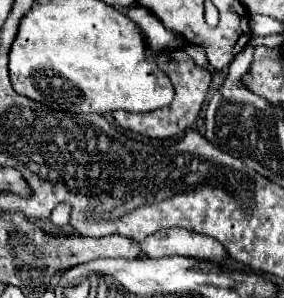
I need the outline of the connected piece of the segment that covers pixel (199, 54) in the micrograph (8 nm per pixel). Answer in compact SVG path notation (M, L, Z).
M186 45L184 49L186 49L186 53L194 59L194 63L198 63L198 67L204 67L204 69L206 69L206 65L208 65L206 47L202 47L202 45Z

